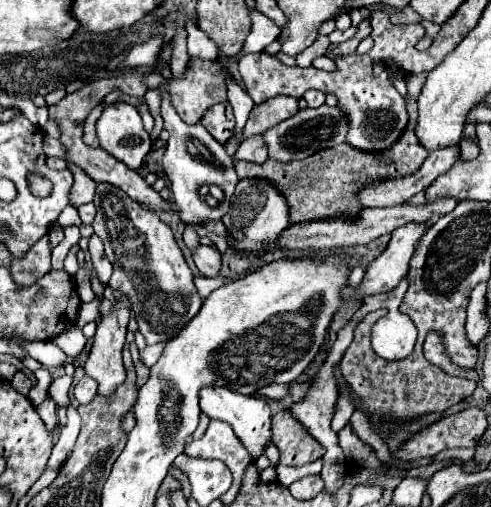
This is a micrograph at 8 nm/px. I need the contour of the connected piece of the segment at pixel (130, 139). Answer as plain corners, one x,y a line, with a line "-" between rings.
116,101
106,107
96,123
96,133
100,147
130,169
138,169
150,151
150,137
134,105

